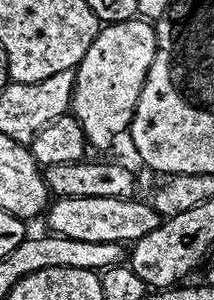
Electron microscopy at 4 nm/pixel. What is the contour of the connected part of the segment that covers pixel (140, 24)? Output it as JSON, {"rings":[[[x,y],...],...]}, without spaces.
{"rings":[[[137,17],[101,26],[90,49],[86,49],[86,57],[75,68],[70,108],[93,148],[110,146],[115,135],[123,131],[125,134],[131,128],[132,115],[155,56],[156,28],[149,20]]]}

